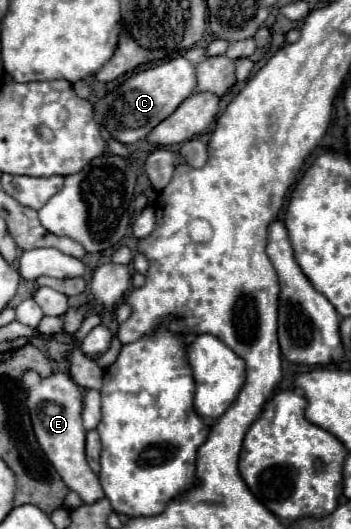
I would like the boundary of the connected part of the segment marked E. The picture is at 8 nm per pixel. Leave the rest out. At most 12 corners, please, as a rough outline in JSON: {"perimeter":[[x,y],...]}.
{"perimeter":[[66,373],[24,375],[36,439],[66,487],[104,497],[84,453],[82,393]]}

